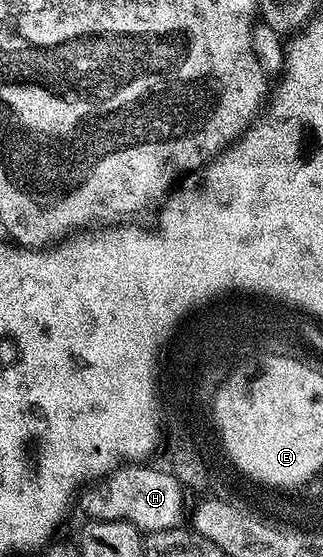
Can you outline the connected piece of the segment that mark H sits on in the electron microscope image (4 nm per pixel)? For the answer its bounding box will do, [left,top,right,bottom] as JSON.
[87,466,185,534]

